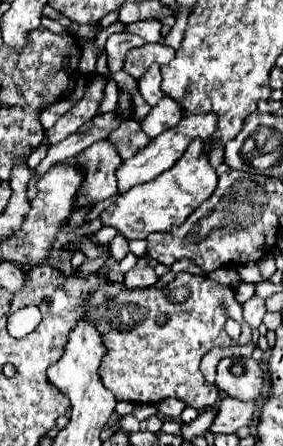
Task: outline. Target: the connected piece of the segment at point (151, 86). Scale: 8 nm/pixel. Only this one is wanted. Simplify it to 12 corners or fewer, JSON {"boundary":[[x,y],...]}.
{"boundary":[[159,65],[137,81],[141,97],[153,107],[163,97]]}

